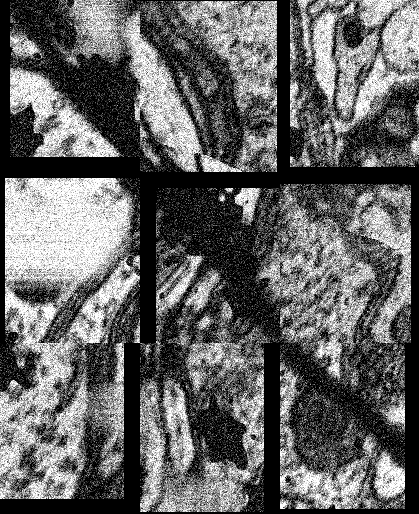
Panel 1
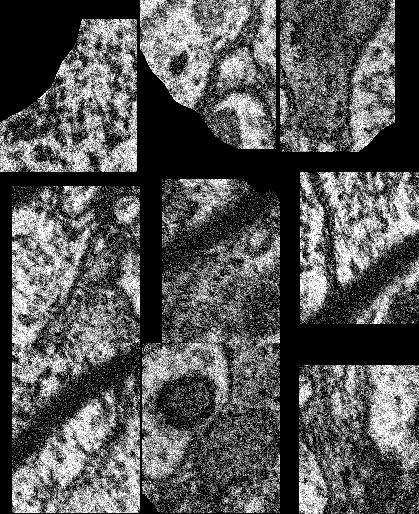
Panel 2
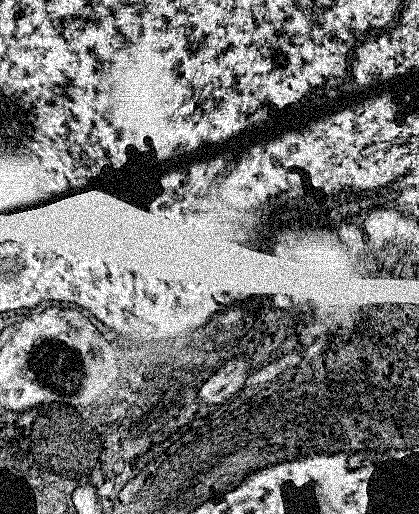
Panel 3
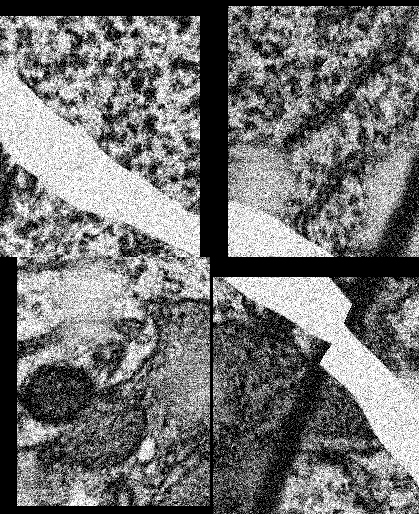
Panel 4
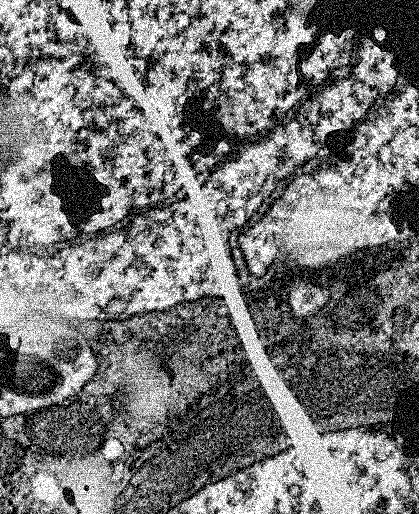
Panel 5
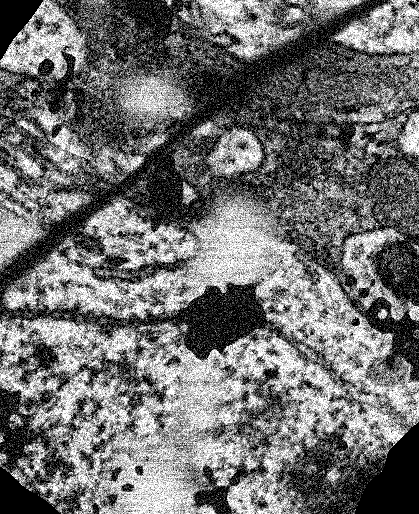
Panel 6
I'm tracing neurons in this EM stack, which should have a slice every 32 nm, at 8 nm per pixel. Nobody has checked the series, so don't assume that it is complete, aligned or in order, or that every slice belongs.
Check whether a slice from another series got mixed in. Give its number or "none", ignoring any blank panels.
1

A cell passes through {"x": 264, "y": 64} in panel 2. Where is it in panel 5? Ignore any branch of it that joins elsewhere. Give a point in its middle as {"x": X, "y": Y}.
{"x": 45, "y": 363}

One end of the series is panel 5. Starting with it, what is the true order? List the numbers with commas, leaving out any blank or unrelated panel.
5, 4, 3, 6, 2

